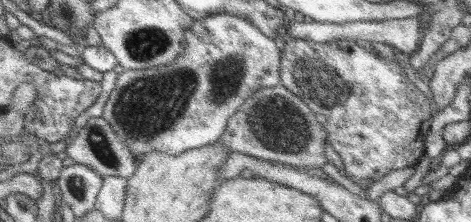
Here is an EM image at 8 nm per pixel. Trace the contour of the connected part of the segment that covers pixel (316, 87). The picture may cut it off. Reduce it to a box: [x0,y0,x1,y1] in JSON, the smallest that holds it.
[280,38,432,190]

